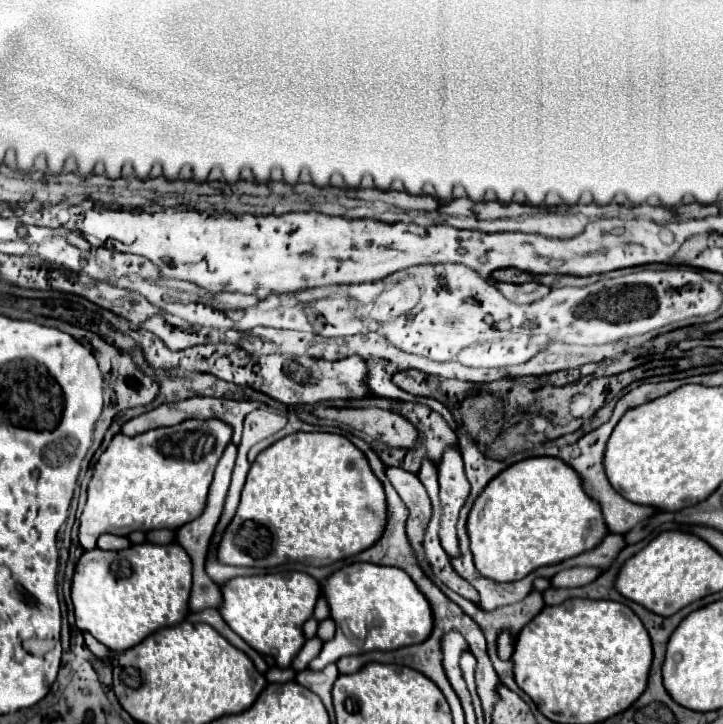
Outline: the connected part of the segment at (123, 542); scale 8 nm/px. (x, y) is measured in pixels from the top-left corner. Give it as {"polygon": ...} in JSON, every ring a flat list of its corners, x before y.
{"polygon":[[106,534,98,538,98,548,102,550,124,550,130,546,130,540,124,536,114,536,114,534]]}

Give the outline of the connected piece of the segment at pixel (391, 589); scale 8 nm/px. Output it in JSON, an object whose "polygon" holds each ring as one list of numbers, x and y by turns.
{"polygon":[[354,562,332,572,322,582,322,590,330,608,330,618,336,624,336,636,322,646,322,652,310,662,310,670,322,670,342,656,364,654,370,650,396,650,418,644,430,636,430,604,398,568]]}

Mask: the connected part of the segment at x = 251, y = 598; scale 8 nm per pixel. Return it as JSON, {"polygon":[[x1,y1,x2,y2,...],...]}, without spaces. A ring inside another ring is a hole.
{"polygon":[[278,572,260,576,238,576,222,586,220,614,226,624,254,650,274,658,278,668,288,668,304,646,304,622,312,616,320,584,304,572]]}

